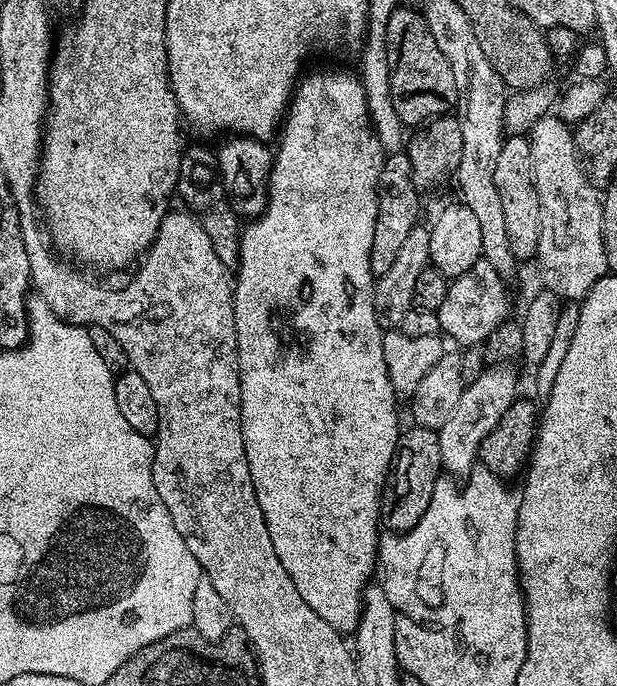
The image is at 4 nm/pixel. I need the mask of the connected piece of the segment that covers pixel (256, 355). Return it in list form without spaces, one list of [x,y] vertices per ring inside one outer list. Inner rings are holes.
[[[324,68],[321,72],[312,72],[303,77],[296,85],[296,91],[292,97],[292,103],[288,106],[288,115],[279,133],[280,149],[277,147],[274,152],[272,162],[272,178],[268,186],[268,206],[261,216],[255,217],[252,224],[243,229],[240,237],[240,262],[238,271],[234,276],[234,291],[232,301],[234,302],[234,326],[236,327],[236,357],[240,363],[240,421],[242,422],[242,438],[246,446],[246,462],[250,466],[250,478],[254,482],[254,494],[258,506],[262,506],[262,518],[266,518],[266,530],[270,530],[270,542],[274,542],[274,554],[278,554],[278,562],[290,574],[298,594],[302,594],[302,602],[318,614],[318,618],[326,618],[334,630],[341,634],[355,633],[360,612],[364,609],[364,590],[373,579],[372,571],[375,573],[378,568],[378,549],[380,537],[382,535],[382,525],[380,522],[380,491],[384,489],[384,481],[388,479],[388,470],[392,467],[392,459],[396,457],[396,444],[400,440],[402,423],[400,424],[400,412],[396,409],[398,397],[394,386],[390,382],[390,374],[386,370],[386,354],[384,353],[384,332],[380,319],[376,317],[376,307],[374,306],[374,290],[376,282],[370,270],[370,246],[374,242],[374,222],[378,218],[378,202],[376,201],[376,187],[380,172],[384,169],[384,157],[386,155],[384,147],[378,142],[378,138],[372,129],[372,119],[368,116],[368,102],[366,100],[366,90],[364,82],[355,71],[347,72],[344,68]]]

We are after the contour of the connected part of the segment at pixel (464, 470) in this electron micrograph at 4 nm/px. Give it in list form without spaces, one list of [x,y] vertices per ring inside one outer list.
[[[496,362],[485,367],[478,382],[467,385],[458,402],[453,404],[446,422],[438,430],[440,433],[440,462],[443,471],[452,478],[464,478],[477,467],[480,454],[480,443],[494,426],[498,426],[498,418],[510,410],[510,406],[518,399],[516,392],[516,372],[504,362]]]

